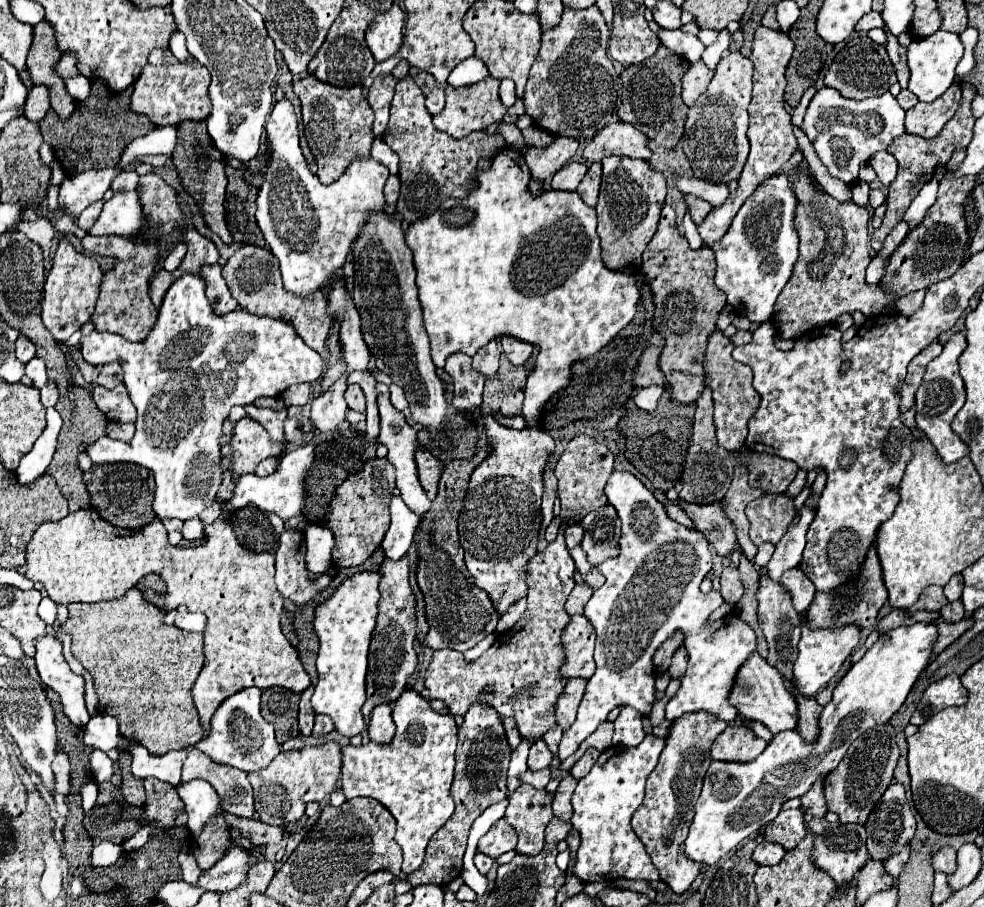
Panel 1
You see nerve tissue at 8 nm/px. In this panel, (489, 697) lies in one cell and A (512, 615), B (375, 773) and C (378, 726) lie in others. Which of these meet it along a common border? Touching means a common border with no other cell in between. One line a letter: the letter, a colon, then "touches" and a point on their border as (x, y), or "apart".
A: touches (517, 620)
B: touches (453, 715)
C: apart

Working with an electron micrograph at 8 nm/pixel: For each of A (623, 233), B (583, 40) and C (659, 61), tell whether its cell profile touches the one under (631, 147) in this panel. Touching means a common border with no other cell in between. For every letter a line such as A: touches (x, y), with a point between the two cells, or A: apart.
A: touches (626, 156)
B: touches (598, 132)
C: touches (635, 127)

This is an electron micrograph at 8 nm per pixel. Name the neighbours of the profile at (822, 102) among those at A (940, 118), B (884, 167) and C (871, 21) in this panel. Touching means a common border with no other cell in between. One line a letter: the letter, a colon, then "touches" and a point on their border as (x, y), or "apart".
A: touches (904, 123)
B: touches (874, 153)
C: apart

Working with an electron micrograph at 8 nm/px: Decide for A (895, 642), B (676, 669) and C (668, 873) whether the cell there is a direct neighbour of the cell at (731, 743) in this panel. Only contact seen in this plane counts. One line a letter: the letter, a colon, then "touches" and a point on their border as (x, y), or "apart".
A: touches (740, 762)
B: apart
C: touches (714, 740)

